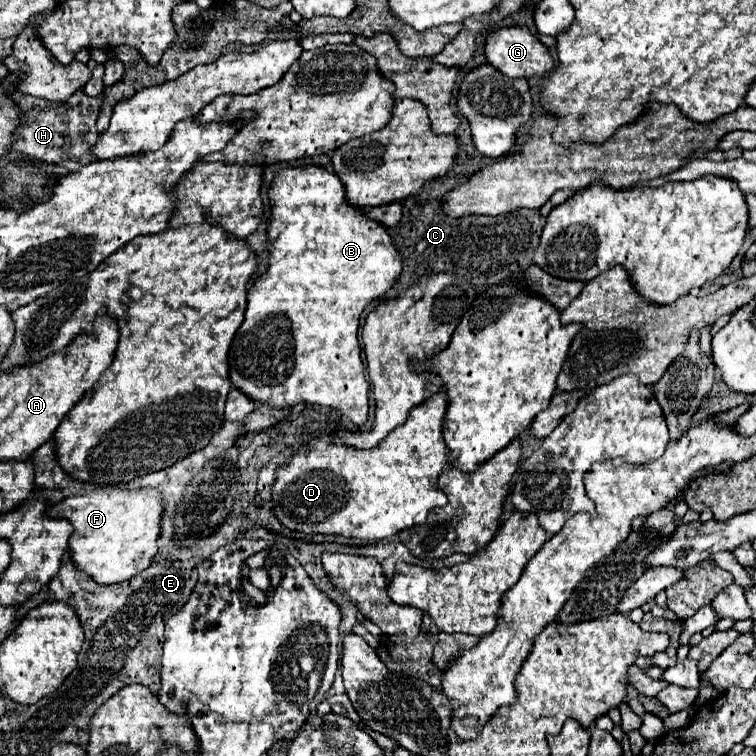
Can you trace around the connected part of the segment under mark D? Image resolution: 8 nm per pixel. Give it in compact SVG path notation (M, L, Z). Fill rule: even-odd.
M444 392L418 404L410 410L408 420L392 430L376 448L358 450L336 442L330 436L312 438L290 460L276 468L276 480L272 484L272 510L278 522L302 534L336 534L346 538L360 538L376 542L398 534L400 530L424 524L428 512L436 506L446 506L448 498L438 488L438 474L448 470L448 448L442 440L442 420L446 414Z

